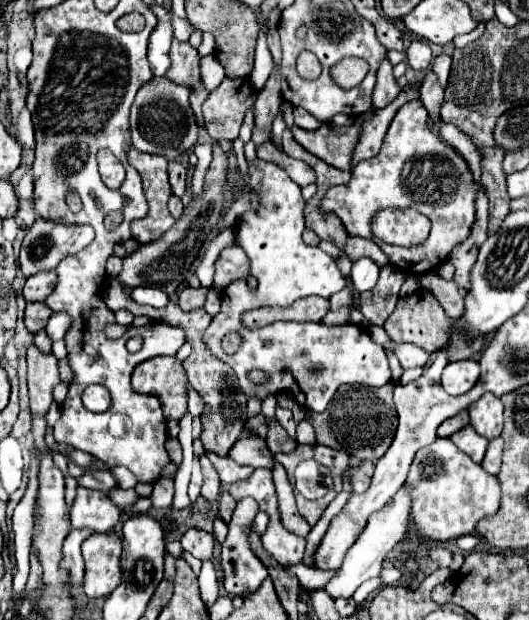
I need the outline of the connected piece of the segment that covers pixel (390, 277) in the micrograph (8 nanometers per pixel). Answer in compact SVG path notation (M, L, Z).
M387 265L381 269L377 285L359 295L359 311L363 313L370 325L383 326L387 317L395 310L397 299L399 299L399 289L405 283L405 273L401 269Z

